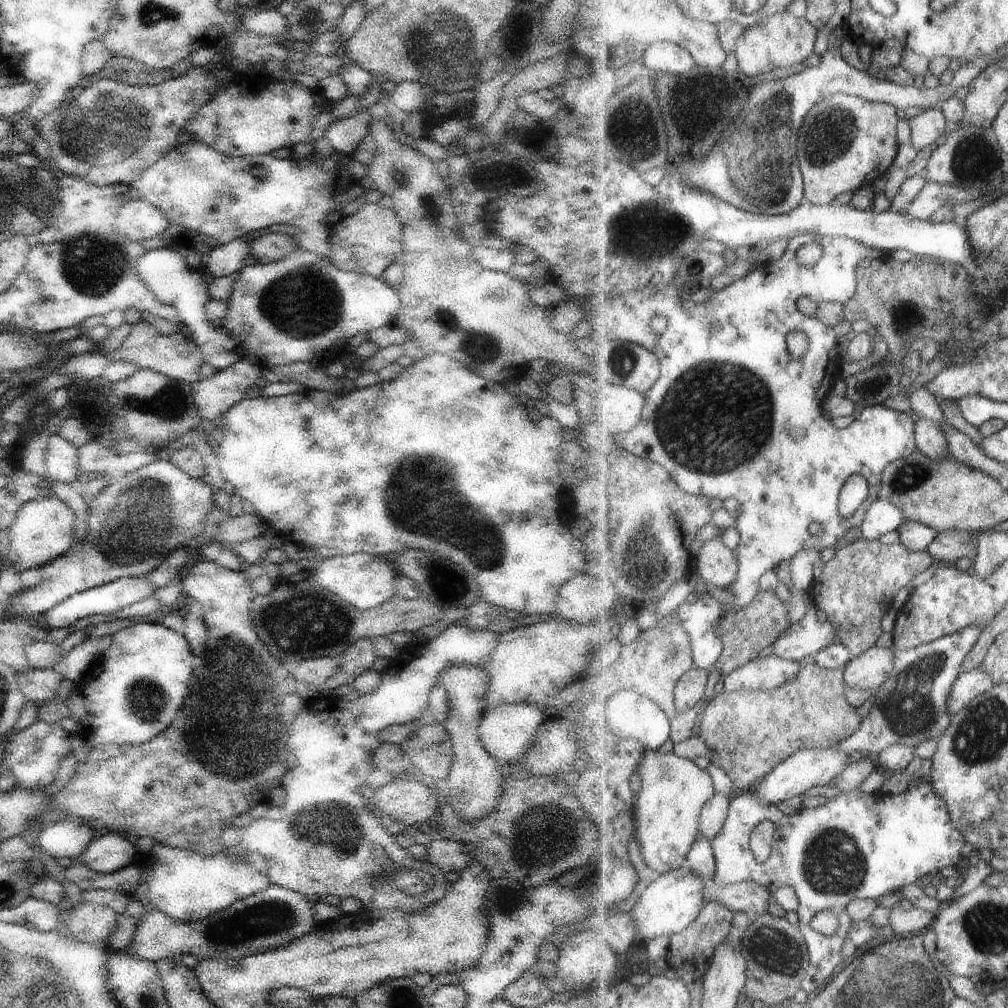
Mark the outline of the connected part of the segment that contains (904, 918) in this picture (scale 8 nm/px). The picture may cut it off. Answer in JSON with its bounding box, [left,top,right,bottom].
[890,905,938,935]

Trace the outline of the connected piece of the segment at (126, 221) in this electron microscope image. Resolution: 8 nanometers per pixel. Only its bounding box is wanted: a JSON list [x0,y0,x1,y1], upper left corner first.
[115,198,170,241]

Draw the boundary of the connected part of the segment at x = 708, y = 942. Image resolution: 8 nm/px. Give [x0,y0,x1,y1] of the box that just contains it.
[669,901,737,1003]

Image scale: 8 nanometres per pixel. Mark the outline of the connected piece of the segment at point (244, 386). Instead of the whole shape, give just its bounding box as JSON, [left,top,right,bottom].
[193,360,263,420]

